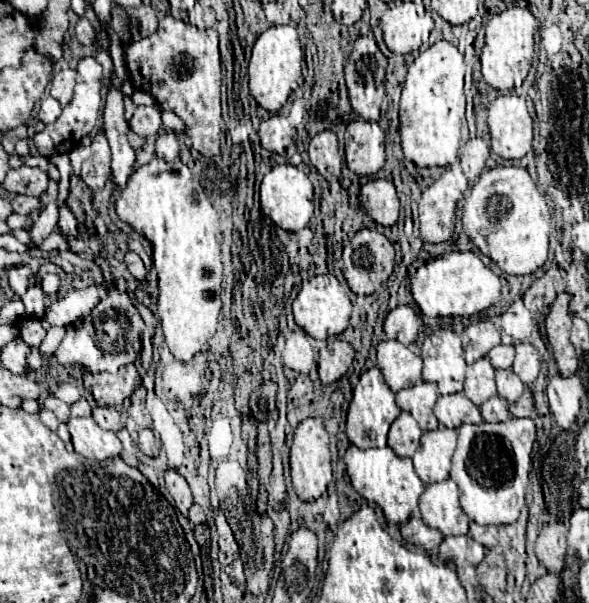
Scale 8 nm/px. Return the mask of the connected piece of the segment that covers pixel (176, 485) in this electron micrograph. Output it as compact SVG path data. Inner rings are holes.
M166 470L164 480L166 480L168 492L172 494L172 498L176 502L176 508L188 518L188 510L194 504L194 498L192 498L192 492L188 488L188 482L178 472L174 472L174 470Z

